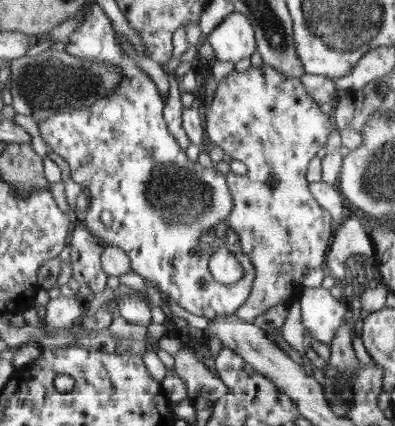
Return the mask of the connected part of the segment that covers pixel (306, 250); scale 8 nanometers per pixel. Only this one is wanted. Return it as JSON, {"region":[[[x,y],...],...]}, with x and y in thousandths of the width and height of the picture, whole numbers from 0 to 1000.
{"region":[[[661,150],[653,157],[633,155],[630,162],[623,162],[615,169],[587,167],[580,176],[572,176],[567,185],[552,192],[549,207],[542,216],[542,228],[534,235],[532,251],[522,254],[516,265],[519,277],[519,305],[522,317],[529,329],[529,336],[537,345],[557,343],[562,352],[590,376],[603,376],[615,380],[625,394],[625,408],[620,413],[603,413],[590,406],[577,406],[575,427],[580,444],[587,451],[592,465],[592,495],[582,505],[580,516],[572,521],[570,535],[585,538],[592,547],[600,547],[605,556],[608,575],[613,587],[628,596],[638,615],[643,615],[646,653],[643,664],[638,667],[635,695],[625,711],[605,725],[600,735],[600,746],[618,749],[623,754],[638,754],[653,742],[663,742],[673,728],[684,721],[699,716],[724,718],[734,707],[752,702],[765,690],[767,671],[765,657],[770,648],[780,643],[780,624],[815,624],[825,615],[825,601],[835,585],[835,559],[841,559],[841,512],[835,498],[828,491],[820,491],[805,472],[797,469],[797,462],[787,451],[787,432],[775,423],[775,404],[780,404],[780,390],[785,390],[785,376],[800,371],[805,352],[823,345],[841,305],[846,305],[848,289],[846,277],[830,254],[818,251],[785,218],[775,200],[770,200],[767,188],[759,181],[737,181],[734,176],[722,176],[716,169],[704,169],[689,153]]]}

